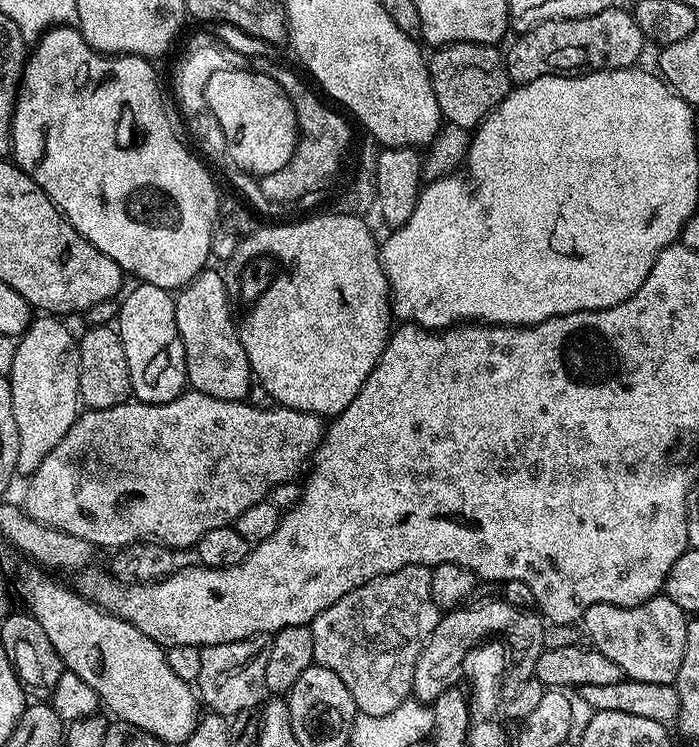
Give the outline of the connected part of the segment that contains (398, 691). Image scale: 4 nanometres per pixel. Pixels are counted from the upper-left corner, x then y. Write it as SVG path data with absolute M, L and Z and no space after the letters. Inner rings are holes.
M426 564L402 566L358 586L358 590L350 590L350 594L338 598L334 606L322 610L322 614L312 620L314 661L326 670L334 670L334 674L346 682L346 690L350 690L354 698L357 713L389 714L412 696L414 666L442 615L442 610L434 602L434 594L430 594L431 573L431 567Z

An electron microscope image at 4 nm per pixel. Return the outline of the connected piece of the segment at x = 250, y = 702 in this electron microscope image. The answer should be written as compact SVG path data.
M252 636L248 640L201 648L202 670L198 670L198 678L194 682L199 699L211 711L229 718L242 710L259 709L266 699L264 683L269 643L268 636Z

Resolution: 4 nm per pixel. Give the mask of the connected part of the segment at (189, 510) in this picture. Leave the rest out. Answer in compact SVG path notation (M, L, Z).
M185 390L178 398L174 398L165 404L142 404L139 402L125 402L109 408L94 408L79 413L70 426L66 438L46 454L42 466L27 477L26 484L29 488L24 492L22 507L25 512L37 518L46 518L52 528L62 530L66 534L74 534L74 538L82 538L86 542L95 544L97 549L112 548L119 550L130 544L138 544L151 538L155 543L162 544L166 548L181 550L180 548L195 549L196 544L202 538L202 534L210 534L210 530L227 528L235 525L238 514L242 510L250 510L259 500L265 499L273 488L285 484L305 471L306 465L311 461L316 447L320 445L320 439L324 436L326 424L321 417L312 412L303 412L293 408L256 408L253 404L242 400L223 400L222 398L210 398L210 394Z

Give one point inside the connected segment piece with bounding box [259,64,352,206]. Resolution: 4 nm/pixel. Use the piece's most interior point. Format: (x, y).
(324, 136)

